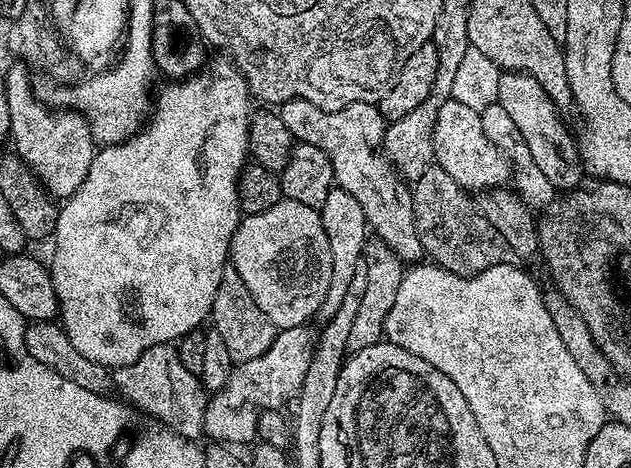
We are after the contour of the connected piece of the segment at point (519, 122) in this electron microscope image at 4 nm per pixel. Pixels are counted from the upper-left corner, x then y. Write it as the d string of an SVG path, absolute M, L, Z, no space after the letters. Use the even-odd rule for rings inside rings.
M500 72L499 100L497 102L513 119L517 131L521 131L525 144L533 154L533 163L541 167L545 179L554 185L556 190L571 191L580 184L585 177L583 162L579 160L579 147L576 138L571 137L567 125L563 122L564 114L555 106L553 99L528 73ZM579 181L579 182L578 182Z

